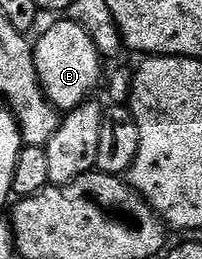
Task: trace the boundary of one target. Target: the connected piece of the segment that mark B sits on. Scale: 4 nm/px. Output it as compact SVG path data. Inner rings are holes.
M59 19L56 25L51 25L36 40L33 45L37 77L51 105L60 114L73 111L92 96L95 88L100 88L104 76L104 58L100 57L97 47L93 47L93 39L77 27L70 19ZM99 76L100 81L99 81Z

